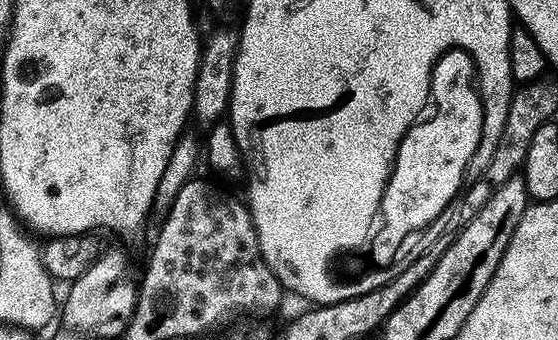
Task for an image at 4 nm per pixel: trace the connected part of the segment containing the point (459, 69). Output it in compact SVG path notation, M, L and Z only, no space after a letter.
M459 48L446 51L431 74L431 94L435 113L427 121L416 122L407 131L398 147L394 169L382 195L381 226L378 236L372 236L369 244L370 257L380 267L390 266L405 239L429 226L464 186L468 163L483 132L483 105L480 101L483 67L479 67L479 55L475 55L475 51L468 54Z

